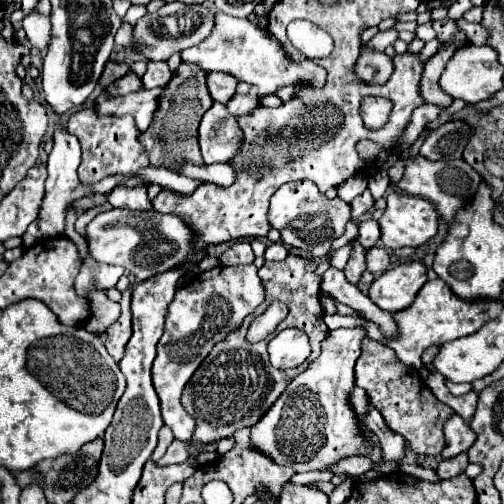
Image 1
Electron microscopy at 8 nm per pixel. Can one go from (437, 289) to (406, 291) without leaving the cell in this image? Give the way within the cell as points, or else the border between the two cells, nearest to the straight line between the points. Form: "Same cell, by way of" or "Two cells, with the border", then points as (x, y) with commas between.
Two cells, with the border (392, 315), (403, 308), (408, 308), (409, 304), (413, 303), (419, 290), (428, 280)

